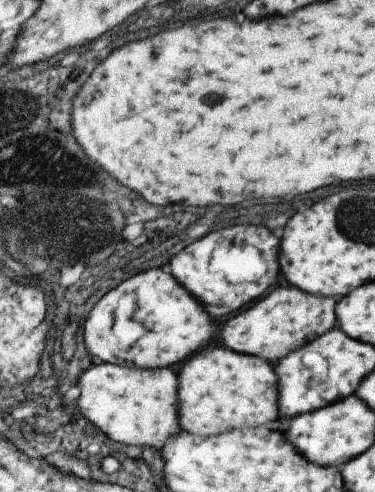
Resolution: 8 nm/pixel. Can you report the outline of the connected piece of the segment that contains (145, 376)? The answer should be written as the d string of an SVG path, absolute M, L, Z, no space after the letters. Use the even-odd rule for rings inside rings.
M95 361L81 374L77 385L80 386L81 394L76 403L82 416L112 440L136 446L150 446L158 450L170 436L176 436L182 430L178 424L178 374L174 378L174 372L170 368L138 370L133 366Z

